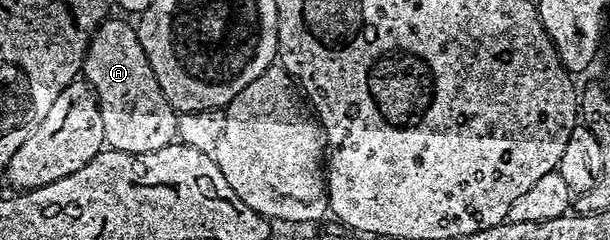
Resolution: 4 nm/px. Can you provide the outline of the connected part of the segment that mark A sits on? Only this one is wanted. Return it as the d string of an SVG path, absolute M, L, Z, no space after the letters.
M111 17L101 22L88 40L82 79L100 103L104 141L111 150L137 155L162 149L176 139L177 112L162 93L133 24Z

